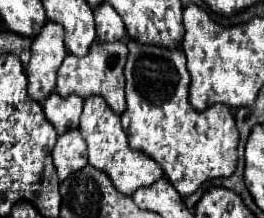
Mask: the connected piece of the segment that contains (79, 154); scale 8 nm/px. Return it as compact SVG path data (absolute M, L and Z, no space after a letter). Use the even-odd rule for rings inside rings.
M68 130L66 134L58 136L58 142L52 150L52 158L58 172L58 180L66 180L70 174L84 168L88 164L88 158L86 158L86 142L80 130Z

